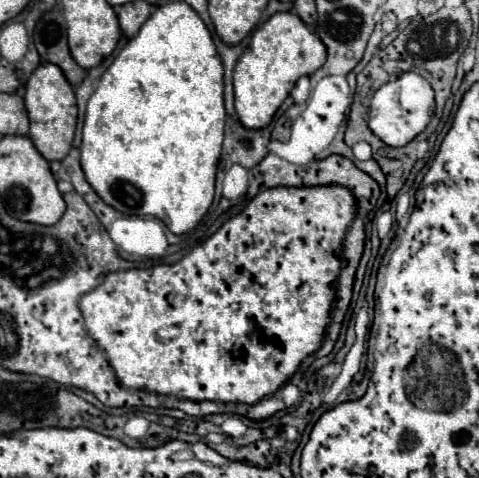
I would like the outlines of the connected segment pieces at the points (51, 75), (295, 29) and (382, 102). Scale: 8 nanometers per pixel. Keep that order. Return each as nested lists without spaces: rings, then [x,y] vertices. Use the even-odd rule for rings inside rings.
[[[42,63],[30,75],[30,79],[26,83],[24,103],[26,103],[28,117],[30,117],[28,137],[32,139],[34,147],[38,149],[38,153],[46,161],[62,161],[68,155],[70,147],[72,147],[72,139],[74,139],[74,131],[76,131],[78,109],[76,109],[74,89],[66,81],[66,77],[64,77],[64,73],[60,71],[58,65]]]
[[[296,13],[272,15],[262,27],[258,27],[254,31],[248,47],[244,49],[244,53],[238,59],[236,69],[234,69],[234,105],[236,105],[236,113],[240,117],[240,123],[248,125],[248,129],[264,129],[266,125],[270,125],[274,113],[284,103],[284,99],[290,95],[296,81],[302,75],[312,75],[316,69],[320,69],[320,65],[324,65],[324,61],[326,61],[324,43],[320,41],[318,35],[308,31],[304,21]]]
[[[402,73],[396,81],[382,85],[370,103],[368,127],[376,137],[380,137],[390,147],[404,147],[430,123],[430,113],[434,109],[434,93],[430,83],[416,73]]]

